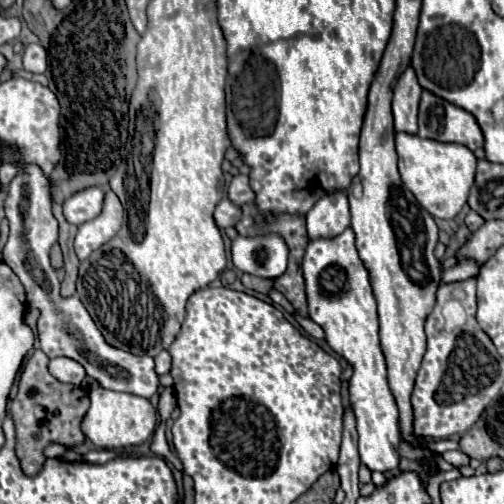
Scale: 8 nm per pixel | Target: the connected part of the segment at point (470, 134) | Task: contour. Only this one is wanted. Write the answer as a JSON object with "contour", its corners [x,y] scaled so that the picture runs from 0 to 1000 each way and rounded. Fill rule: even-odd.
{"contour":[[[841,181],[833,196],[829,248],[829,272],[877,284],[909,284],[933,300],[960,292],[960,268],[944,236],[929,220],[885,204],[849,181]]]}

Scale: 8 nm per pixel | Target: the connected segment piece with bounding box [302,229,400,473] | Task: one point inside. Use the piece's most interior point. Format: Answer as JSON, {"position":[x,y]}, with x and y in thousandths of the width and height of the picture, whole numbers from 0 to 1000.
{"position":[675,593]}

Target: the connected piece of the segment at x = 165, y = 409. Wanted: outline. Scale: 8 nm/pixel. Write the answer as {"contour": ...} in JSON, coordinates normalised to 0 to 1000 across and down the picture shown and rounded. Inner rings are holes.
{"contour":[[[325,768],[321,780],[317,780],[317,792],[313,792],[313,819],[325,835],[337,831],[341,815],[349,808],[349,784],[345,784],[345,772],[341,768]]]}

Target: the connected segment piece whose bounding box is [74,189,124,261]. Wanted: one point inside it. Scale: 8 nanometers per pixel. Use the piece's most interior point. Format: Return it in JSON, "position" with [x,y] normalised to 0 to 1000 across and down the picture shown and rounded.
{"position":[185,464]}

